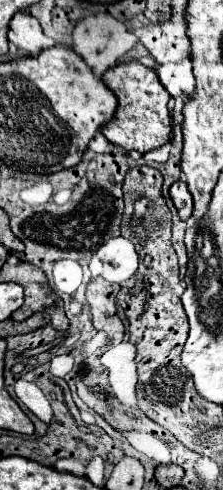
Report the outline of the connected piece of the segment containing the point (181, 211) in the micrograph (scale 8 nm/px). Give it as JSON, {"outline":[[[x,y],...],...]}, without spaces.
{"outline":[[[178,181],[170,187],[170,197],[174,201],[174,207],[178,209],[178,217],[182,221],[186,221],[188,217],[192,217],[192,195],[186,187],[184,181]]]}

